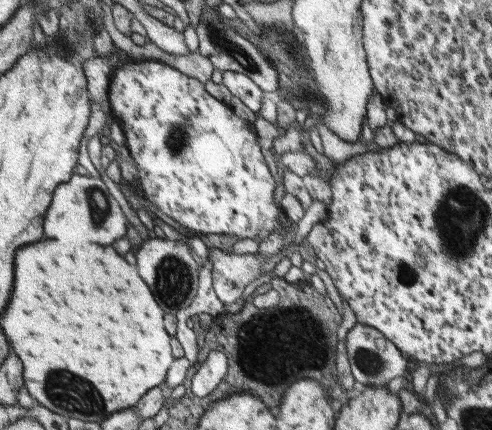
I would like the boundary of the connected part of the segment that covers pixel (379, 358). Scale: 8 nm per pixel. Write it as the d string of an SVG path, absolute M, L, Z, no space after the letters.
M356 322L344 337L344 347L348 355L348 365L352 379L365 386L386 386L396 376L403 376L407 368L407 359L402 357L397 347L388 341L380 331Z

